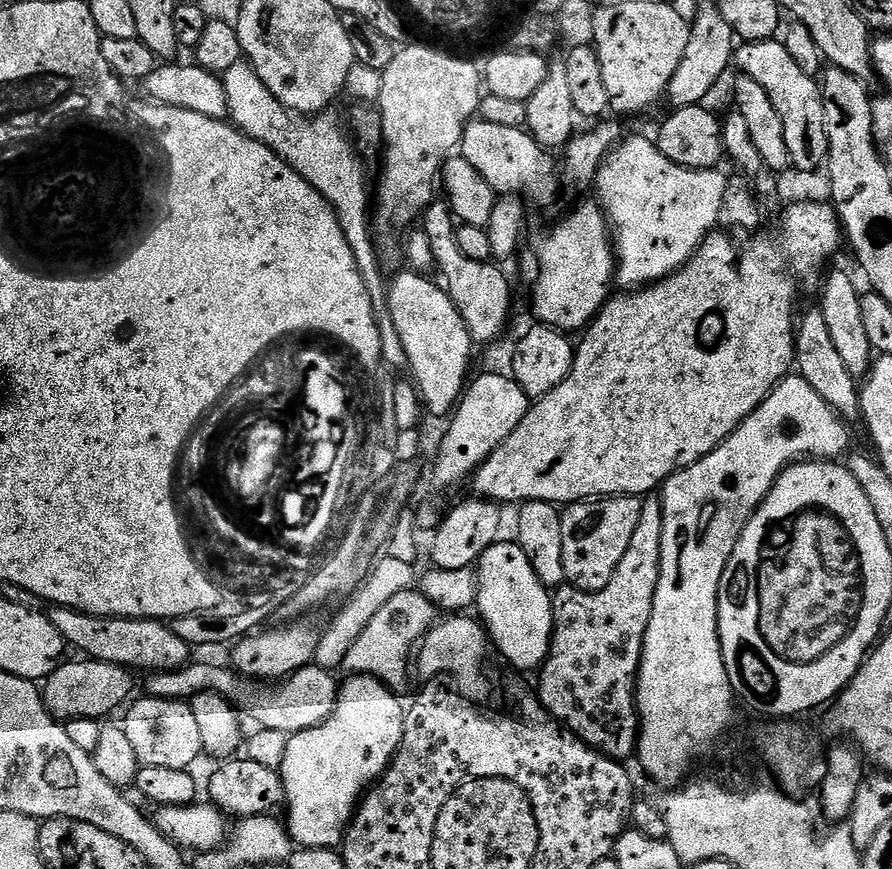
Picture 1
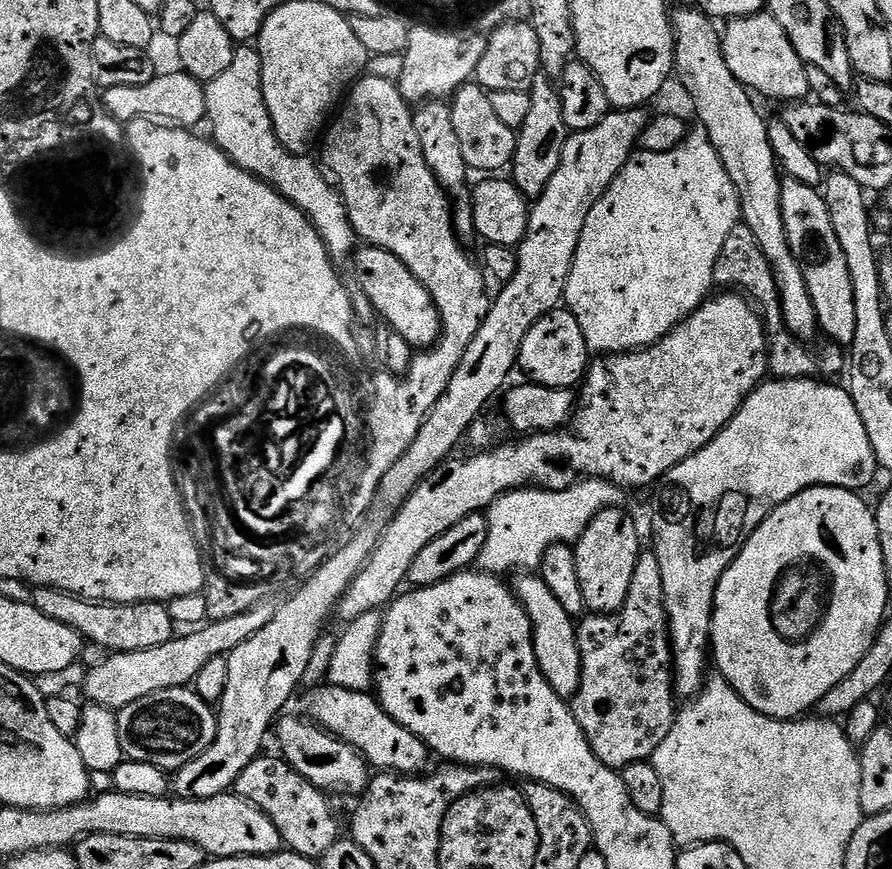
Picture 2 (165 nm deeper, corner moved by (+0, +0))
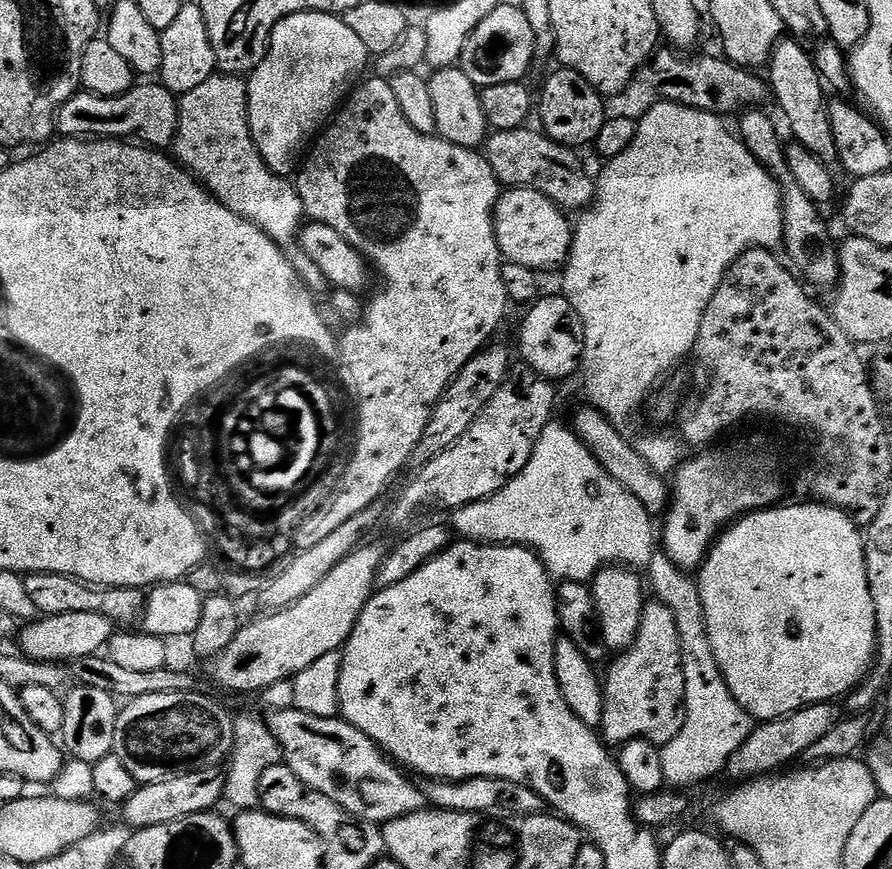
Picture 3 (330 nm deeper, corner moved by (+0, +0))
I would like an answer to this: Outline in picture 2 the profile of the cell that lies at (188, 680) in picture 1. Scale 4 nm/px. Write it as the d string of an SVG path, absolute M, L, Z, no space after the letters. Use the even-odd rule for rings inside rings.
M329 683L307 689L303 694L303 715L320 729L355 748L373 769L401 776L419 776L429 771L430 753L426 745L410 734L406 726L394 722L375 695Z

